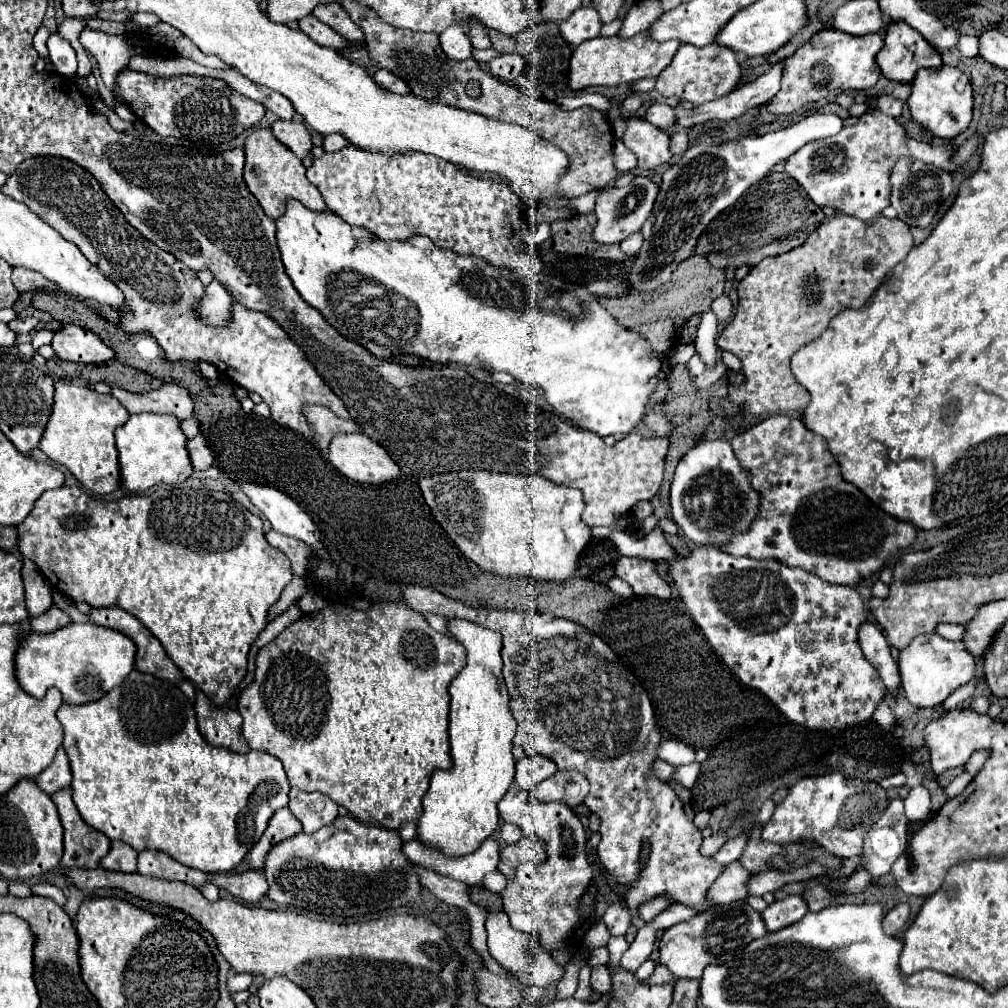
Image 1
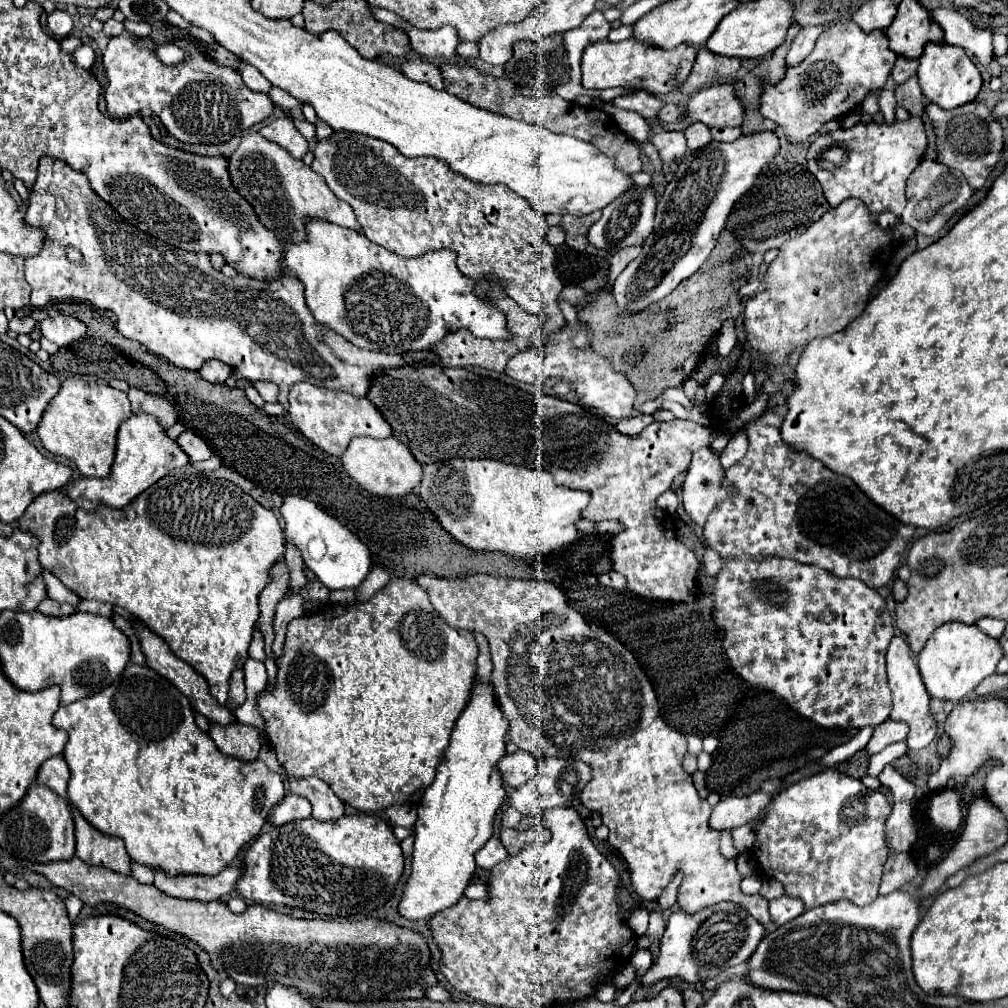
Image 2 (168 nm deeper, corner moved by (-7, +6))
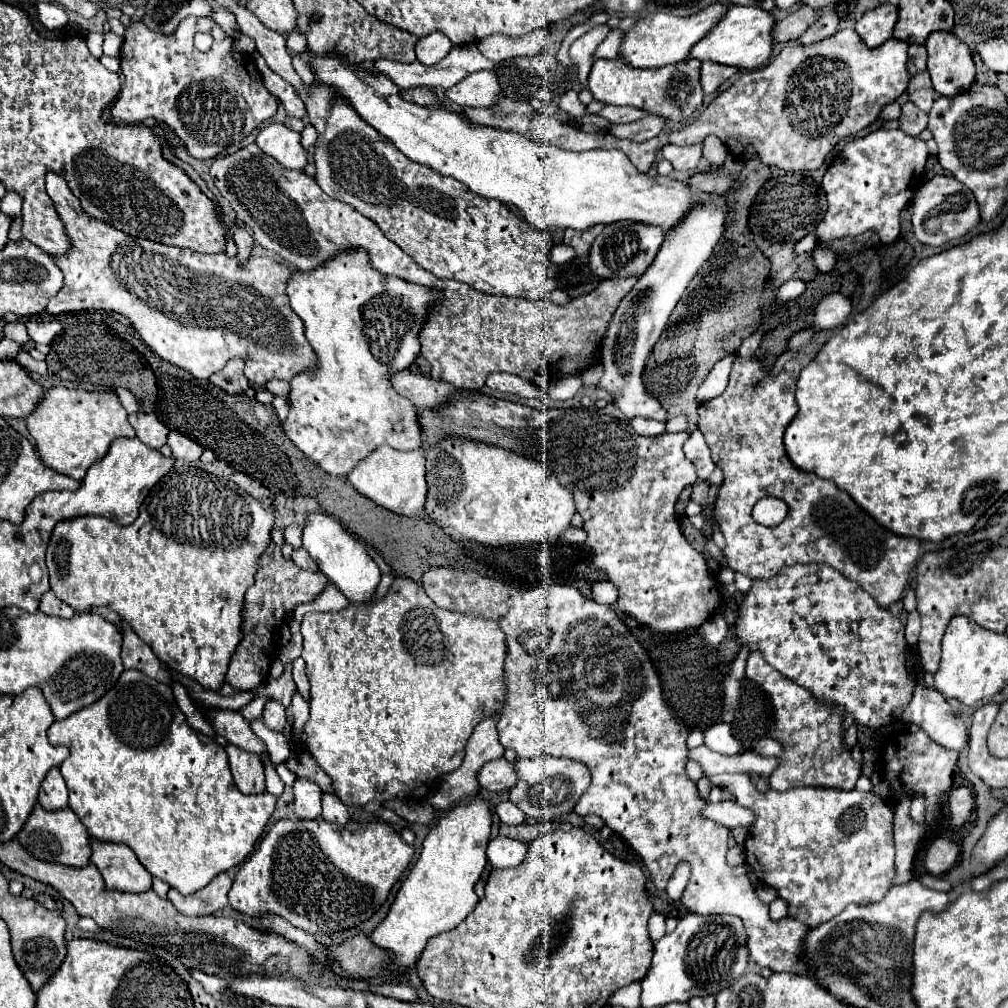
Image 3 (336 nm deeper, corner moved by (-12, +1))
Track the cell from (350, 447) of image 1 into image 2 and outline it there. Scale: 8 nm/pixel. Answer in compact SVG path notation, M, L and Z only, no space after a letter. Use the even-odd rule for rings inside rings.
M353 438L347 452L341 458L347 474L367 492L375 494L375 496L385 496L385 498L401 498L411 494L417 484L423 478L423 470L421 464L415 462L411 450L401 444L397 438Z

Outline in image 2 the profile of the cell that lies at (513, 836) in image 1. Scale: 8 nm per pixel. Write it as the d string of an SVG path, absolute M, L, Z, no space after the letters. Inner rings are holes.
M505 806L505 808L501 810L501 822L503 822L503 826L507 826L507 828L515 828L515 826L519 824L519 820L521 820L521 814L515 812L515 808Z

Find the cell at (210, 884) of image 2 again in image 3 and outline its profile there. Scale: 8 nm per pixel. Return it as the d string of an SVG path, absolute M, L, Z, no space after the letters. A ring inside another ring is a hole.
M220 873L214 881L210 881L210 885L186 897L180 895L176 889L170 889L168 899L184 915L212 915L228 905L230 887L230 877L226 873Z

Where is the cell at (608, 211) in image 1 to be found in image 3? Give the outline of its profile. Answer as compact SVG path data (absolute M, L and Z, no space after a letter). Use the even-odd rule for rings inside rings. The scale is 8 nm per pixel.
M618 221L616 225L606 225L604 231L594 239L590 249L590 267L602 279L642 275L652 259L656 257L664 239L664 231L656 225L640 225L634 221Z

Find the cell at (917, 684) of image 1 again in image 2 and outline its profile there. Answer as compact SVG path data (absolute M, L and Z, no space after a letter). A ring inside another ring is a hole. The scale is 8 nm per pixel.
M945 622L931 634L925 648L917 656L917 662L919 662L921 678L931 698L959 702L969 692L973 692L977 684L983 682L983 678L995 672L1003 656L1005 654L999 640L987 636L977 626L969 626L963 622Z

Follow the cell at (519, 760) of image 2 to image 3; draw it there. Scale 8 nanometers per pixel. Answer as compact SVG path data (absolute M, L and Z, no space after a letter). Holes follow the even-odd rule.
M504 757L488 761L478 773L478 781L486 791L508 791L510 785L518 781L516 761L508 761Z

